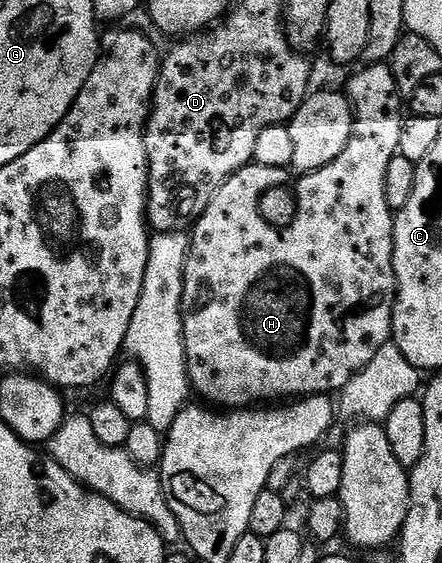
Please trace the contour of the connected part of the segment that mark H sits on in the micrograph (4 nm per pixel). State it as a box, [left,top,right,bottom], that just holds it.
[182,65,405,408]

